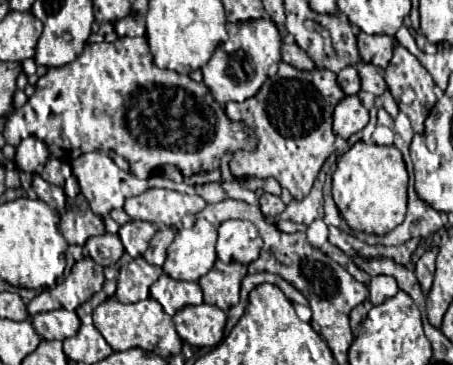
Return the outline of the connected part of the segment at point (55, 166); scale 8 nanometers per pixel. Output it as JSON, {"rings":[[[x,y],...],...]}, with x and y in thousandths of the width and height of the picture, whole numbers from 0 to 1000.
{"rings":[[[113,433],[104,444],[104,460],[91,471],[91,482],[113,499],[113,504],[126,504],[130,512],[139,512],[143,496],[159,482],[157,455],[150,444],[130,438],[126,433]]]}

